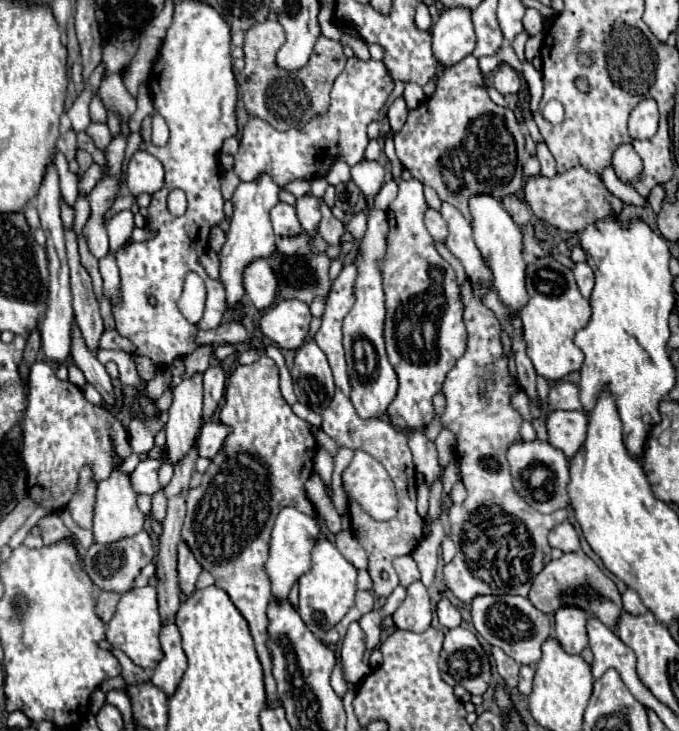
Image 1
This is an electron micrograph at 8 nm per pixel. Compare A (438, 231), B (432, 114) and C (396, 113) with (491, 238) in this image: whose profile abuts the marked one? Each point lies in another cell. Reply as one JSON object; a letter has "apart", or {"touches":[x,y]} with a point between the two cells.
{"A":"apart","B":{"touches":[479,192]},"C":"apart"}

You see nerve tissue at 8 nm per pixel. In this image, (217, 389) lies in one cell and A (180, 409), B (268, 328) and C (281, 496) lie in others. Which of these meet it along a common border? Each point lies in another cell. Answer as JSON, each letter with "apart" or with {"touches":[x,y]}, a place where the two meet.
{"A":{"touches":[203,397]},"B":"apart","C":{"touches":[224,393]}}

